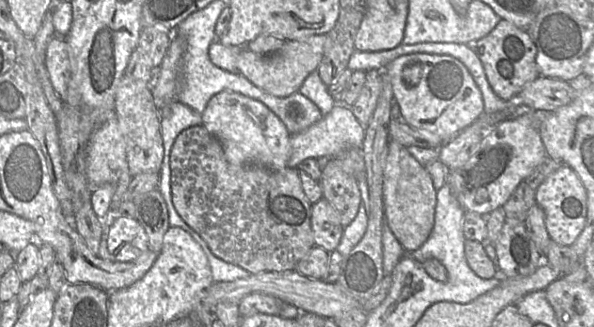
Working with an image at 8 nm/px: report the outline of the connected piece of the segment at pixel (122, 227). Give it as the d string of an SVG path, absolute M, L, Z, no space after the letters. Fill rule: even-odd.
M118 217L109 228L107 248L115 261L133 261L149 249L148 236L135 218Z

